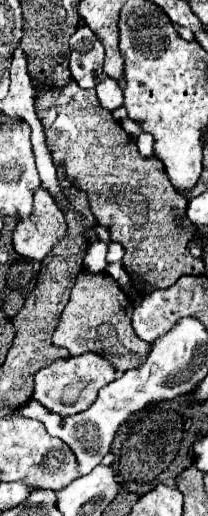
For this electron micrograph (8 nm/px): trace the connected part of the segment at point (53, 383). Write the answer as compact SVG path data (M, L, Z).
M87 352L83 356L53 362L47 368L39 370L35 374L33 396L35 396L35 400L43 402L43 406L49 408L51 412L57 412L61 416L69 416L69 414L79 414L83 410L87 410L95 402L97 392L113 380L115 380L113 366L105 358L101 358L93 352Z

